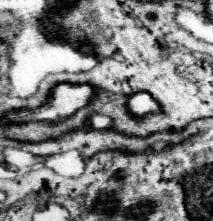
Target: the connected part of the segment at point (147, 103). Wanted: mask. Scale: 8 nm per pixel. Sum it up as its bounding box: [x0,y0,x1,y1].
[128,92,158,116]

